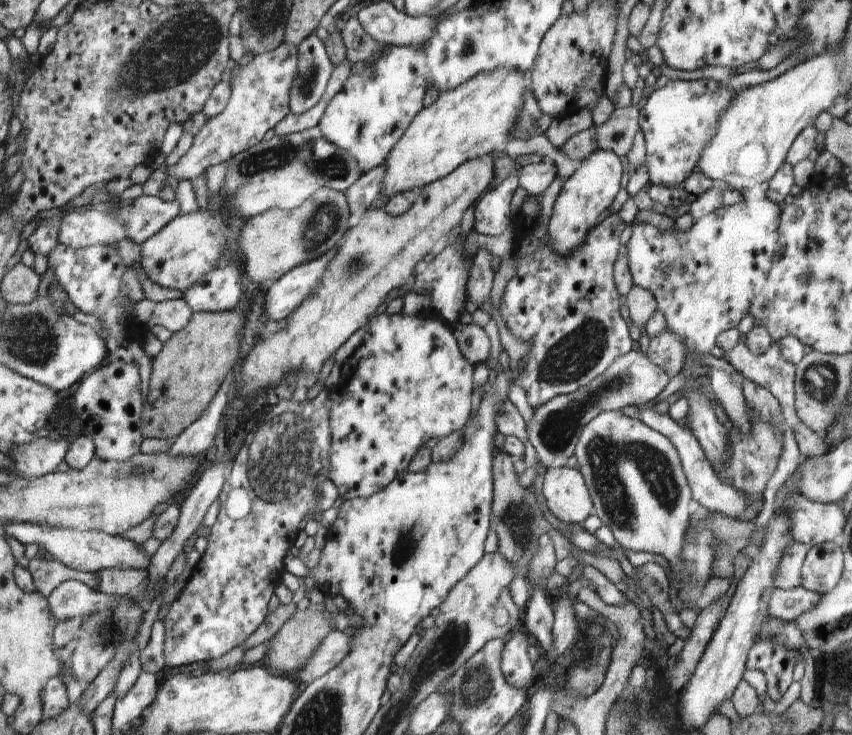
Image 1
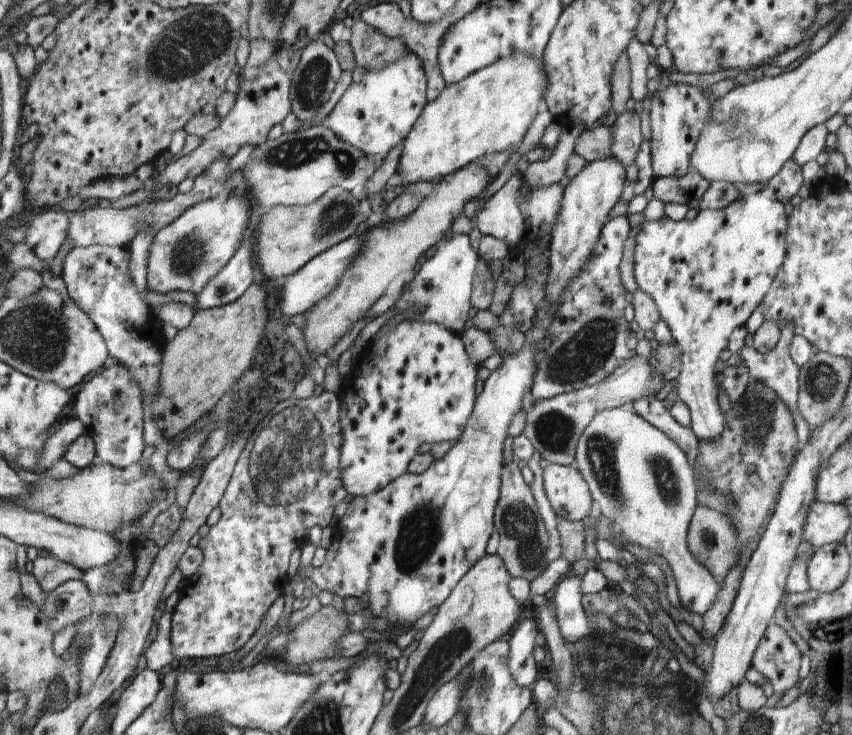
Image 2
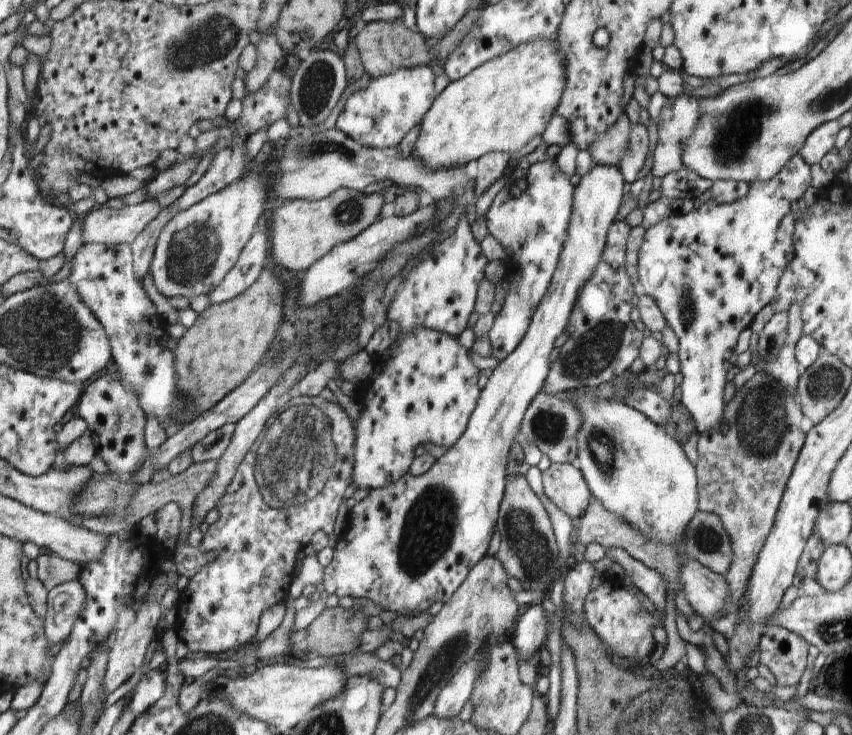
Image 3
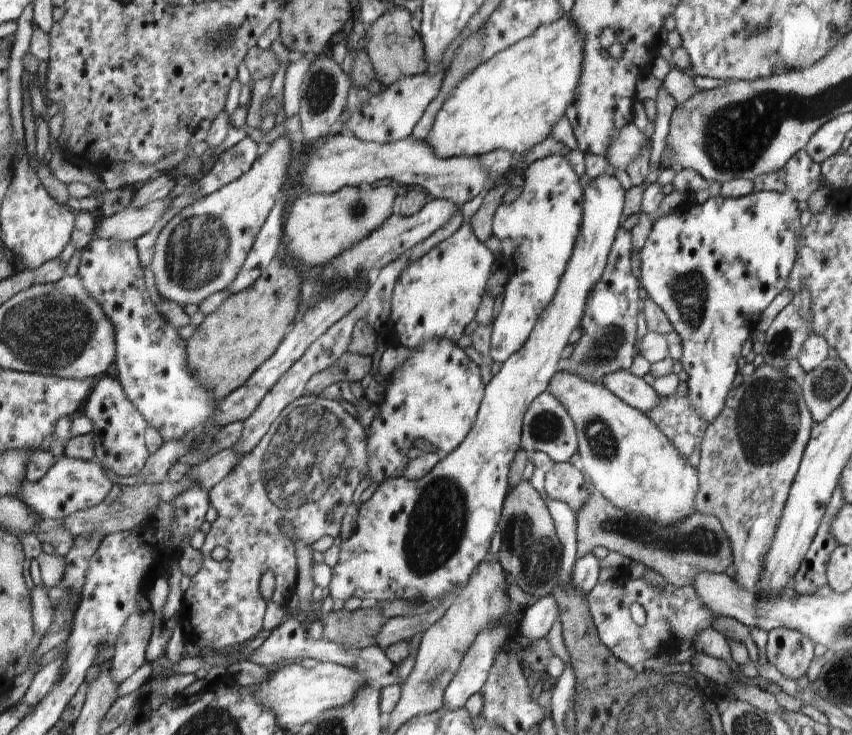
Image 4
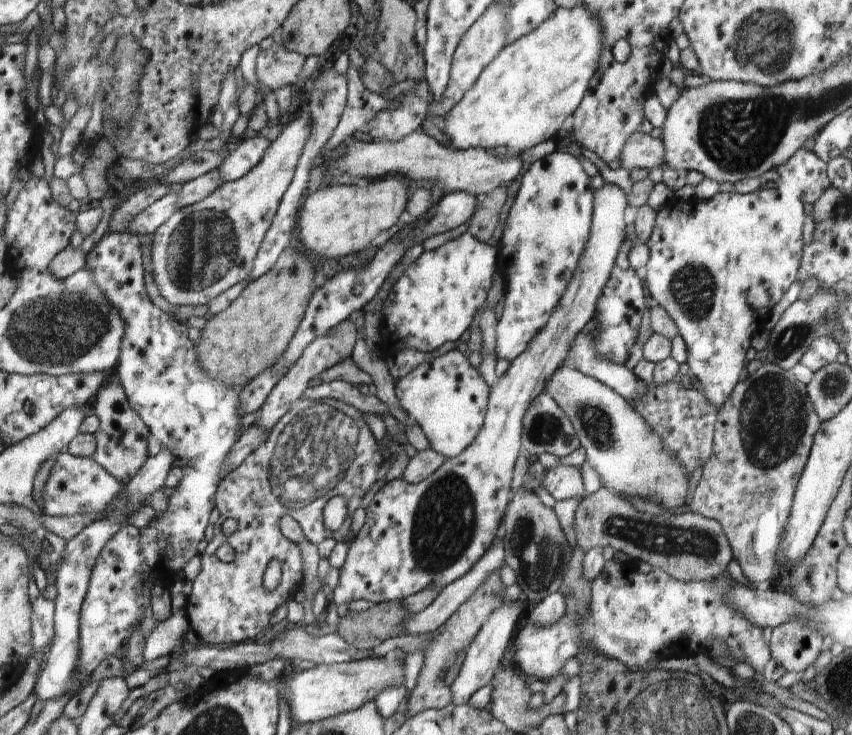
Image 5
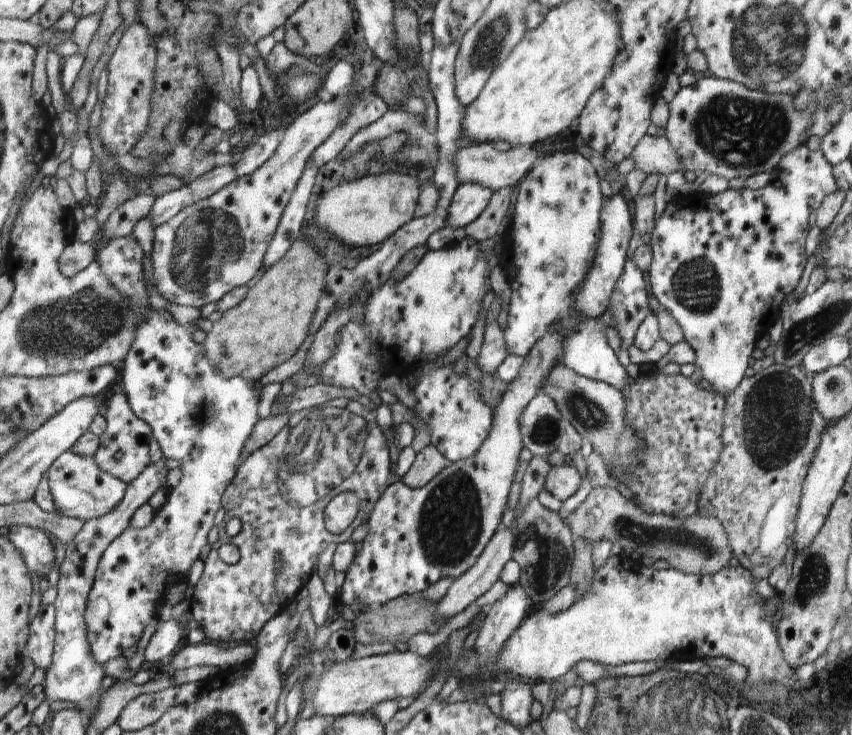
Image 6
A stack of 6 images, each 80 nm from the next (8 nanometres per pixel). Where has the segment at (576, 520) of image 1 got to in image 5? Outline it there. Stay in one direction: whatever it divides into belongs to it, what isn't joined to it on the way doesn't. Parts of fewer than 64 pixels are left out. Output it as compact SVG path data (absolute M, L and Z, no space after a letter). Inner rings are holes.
M561 465L552 470L546 470L542 485L556 501L564 499L582 499L586 494L580 468Z

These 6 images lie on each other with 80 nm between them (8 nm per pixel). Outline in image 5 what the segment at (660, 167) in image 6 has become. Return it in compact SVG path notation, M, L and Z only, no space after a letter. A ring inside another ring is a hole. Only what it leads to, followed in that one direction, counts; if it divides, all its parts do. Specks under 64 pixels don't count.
M636 129L631 137L625 140L617 159L620 161L620 167L627 171L647 168L650 172L654 166L667 168L664 151L665 146L660 138L654 138L641 129Z

